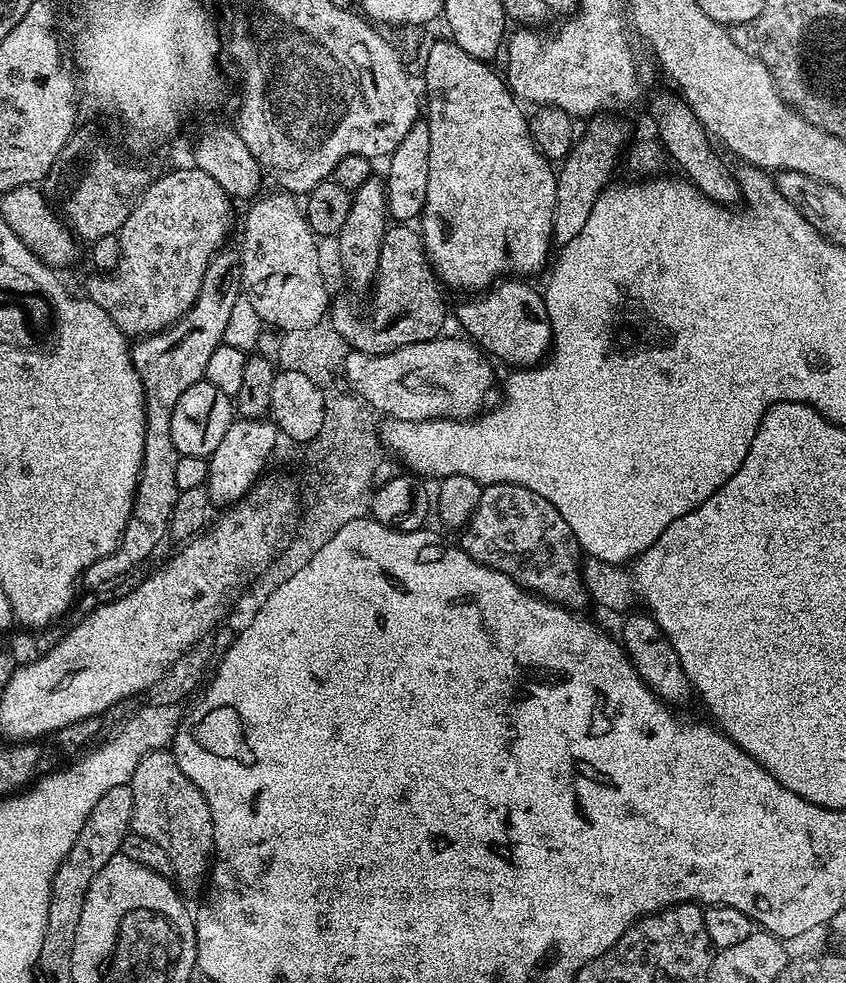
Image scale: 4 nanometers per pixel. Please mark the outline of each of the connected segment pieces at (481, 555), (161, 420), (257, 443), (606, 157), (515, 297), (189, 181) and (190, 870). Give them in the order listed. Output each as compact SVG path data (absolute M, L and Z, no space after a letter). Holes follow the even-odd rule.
M489 484L483 489L480 501L472 511L472 516L468 519L468 523L462 529L464 541L462 547L466 554L470 554L470 558L474 558L482 566L490 566L494 570L498 570L502 574L506 574L519 588L527 588L529 592L541 596L544 600L550 601L552 604L560 604L563 608L573 610L583 609L584 603L589 603L590 597L588 590L584 586L584 574L582 571L582 549L580 544L574 538L574 534L570 530L570 526L566 526L566 518L562 518L562 514L558 514L558 510L554 510L554 506L550 506L550 502L546 502L546 498L542 498L542 494L534 494L534 490L526 490L526 486L518 486L517 484Z
M152 396L145 399L145 434L144 434L144 454L143 470L140 471L140 480L136 488L136 498L133 504L133 515L128 520L126 530L120 540L119 546L113 551L116 556L128 556L128 566L133 571L140 566L146 558L150 557L158 544L167 537L168 525L173 514L175 504L180 494L175 479L175 467L179 460L179 452L174 446L170 433L170 419L173 417L174 406L177 402L172 400L172 404L156 404L152 408Z
M233 419L232 424L220 435L218 446L207 457L208 483L206 485L208 499L213 505L231 506L243 500L244 495L254 486L254 477L263 464L264 456L273 445L277 427L271 419L257 420Z
M600 114L587 121L588 129L571 145L570 154L562 160L564 173L556 177L556 205L554 206L554 222L552 223L553 245L563 246L570 242L586 226L586 218L590 218L590 210L594 210L594 202L598 202L600 193L609 187L612 171L616 168L616 159L624 148L624 139L628 136L628 128L616 117L616 114Z
M524 278L501 279L488 291L475 298L465 299L468 301L456 308L456 316L460 319L461 326L468 331L465 332L467 339L479 345L489 357L512 364L508 366L535 366L547 357L552 346L552 327L546 314L544 297L539 291L535 292L528 283Z
M195 166L153 179L117 233L118 260L108 273L87 280L87 299L105 310L130 338L163 332L176 324L197 300L209 262L228 236L231 203L225 188Z
M170 751L148 752L138 762L130 781L134 810L131 831L145 836L152 844L164 851L166 859L172 863L171 879L185 897L196 896L206 884L210 872L212 847L212 819L210 806L198 790L198 786L188 783L176 770ZM204 884L204 885L203 885Z

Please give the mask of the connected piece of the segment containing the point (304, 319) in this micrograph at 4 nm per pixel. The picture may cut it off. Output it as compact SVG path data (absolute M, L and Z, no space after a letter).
M276 190L273 196L261 195L259 198L253 199L247 206L248 213L244 216L244 241L241 242L240 248L238 247L238 275L240 283L242 285L242 292L249 296L250 303L254 306L254 310L257 311L263 323L270 326L280 328L284 332L292 332L300 334L307 328L313 328L316 324L319 324L329 315L330 312L330 299L328 300L328 284L324 281L324 272L320 269L320 252L316 249L316 243L318 243L317 237L314 235L311 228L308 226L305 213L296 205L297 197L289 194L283 190Z

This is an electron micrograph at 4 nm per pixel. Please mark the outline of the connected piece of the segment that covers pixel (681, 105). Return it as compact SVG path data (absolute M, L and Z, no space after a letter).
M660 92L652 100L652 120L656 123L656 132L660 135L665 150L676 159L677 166L684 171L681 173L691 180L704 196L715 204L735 205L735 200L741 197L740 187L730 175L730 168L728 172L727 166L712 153L712 148L708 145L710 137L684 97L672 92Z

